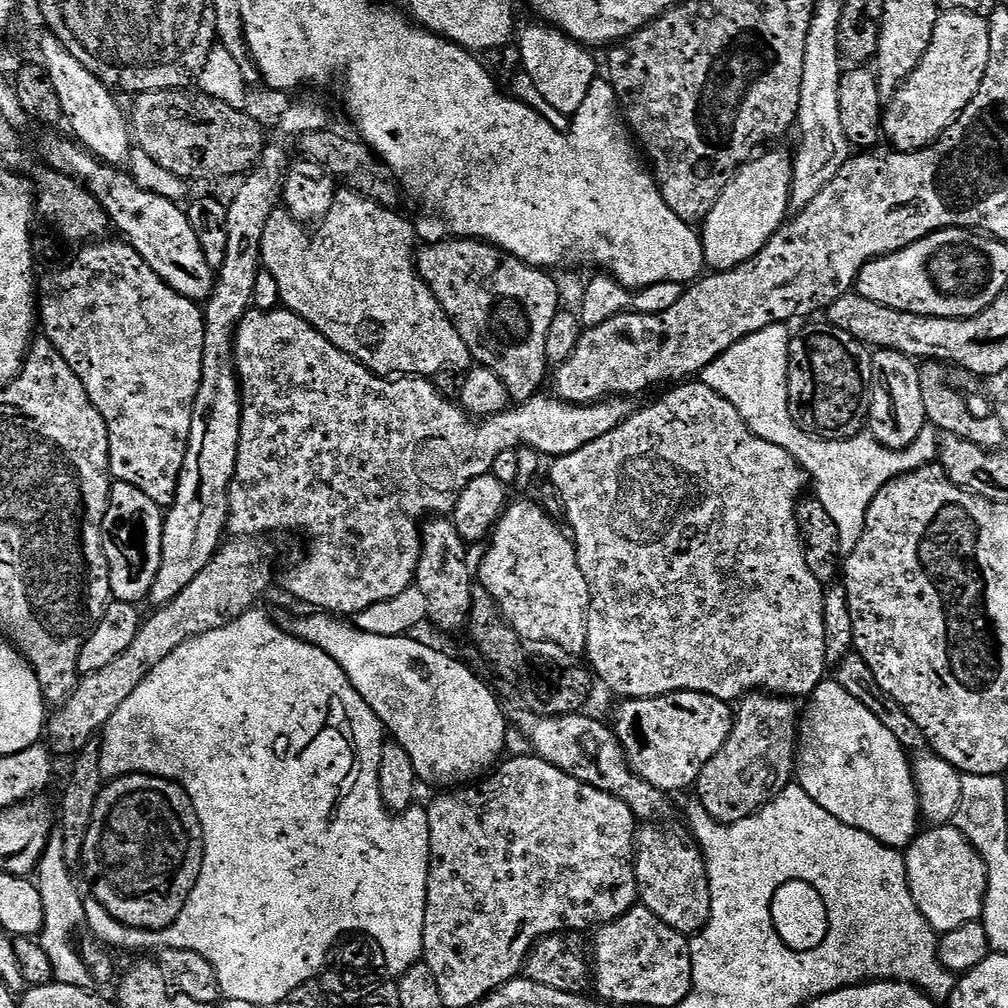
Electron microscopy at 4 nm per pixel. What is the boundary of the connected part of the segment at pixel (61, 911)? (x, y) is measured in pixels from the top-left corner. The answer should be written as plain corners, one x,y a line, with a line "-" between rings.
54,828
48,836
46,850
43,851
34,873
34,883
41,895
43,910
43,930
38,939
50,960
52,979
55,983
91,989
94,984
92,972
86,966
79,949
73,946
76,930
85,925
85,899
83,895
80,896
72,878
73,871
64,860
63,842
62,832

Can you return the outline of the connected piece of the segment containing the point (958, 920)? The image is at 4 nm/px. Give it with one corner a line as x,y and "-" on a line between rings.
954,826
926,828
904,852
906,874
914,906
922,910
922,918
930,922
936,933
943,934
983,917
988,889
986,866
978,850
974,850
972,843

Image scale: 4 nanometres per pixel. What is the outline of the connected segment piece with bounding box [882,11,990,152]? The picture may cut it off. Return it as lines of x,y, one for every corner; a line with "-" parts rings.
941,11
934,38
918,66
887,101
882,112
882,132
897,152
917,152
936,143
978,94
990,62
990,30
985,17
969,12

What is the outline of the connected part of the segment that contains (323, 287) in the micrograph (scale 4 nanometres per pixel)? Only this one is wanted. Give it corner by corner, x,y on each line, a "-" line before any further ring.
337,191
330,210
315,225
316,233
308,240
303,223
294,219
287,210
270,214
260,242
260,263
278,282
280,304
287,311
301,316
314,326
338,350
353,356
359,364
371,368
381,378
410,376
432,378
447,368
471,369
474,361
462,334
452,325
431,290
417,272
412,240
417,239
411,219
399,216
399,211
383,208
357,192

